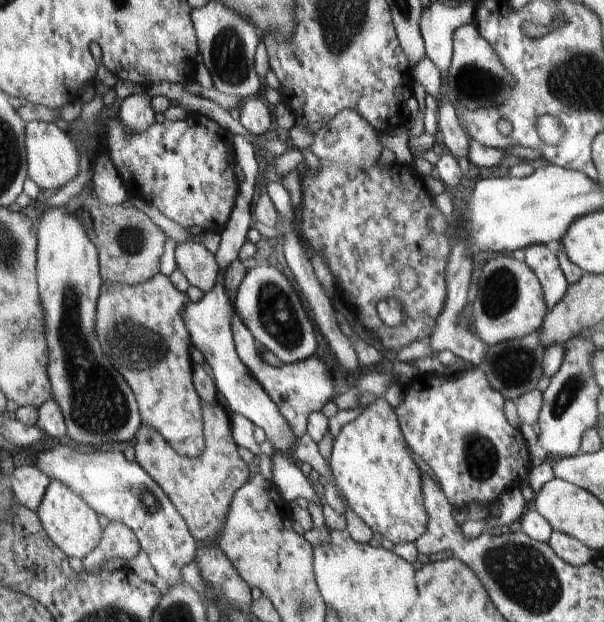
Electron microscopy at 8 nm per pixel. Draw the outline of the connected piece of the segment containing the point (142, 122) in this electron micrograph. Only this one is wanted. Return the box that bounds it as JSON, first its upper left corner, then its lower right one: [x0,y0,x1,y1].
[118,90,156,131]

